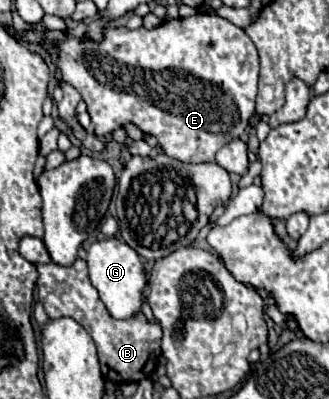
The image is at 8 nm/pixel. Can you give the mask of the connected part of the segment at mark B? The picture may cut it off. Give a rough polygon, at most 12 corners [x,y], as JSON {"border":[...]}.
{"border":[[82,259],[40,263],[50,319],[72,317],[98,347],[106,381],[150,377],[160,325],[110,317]]}

